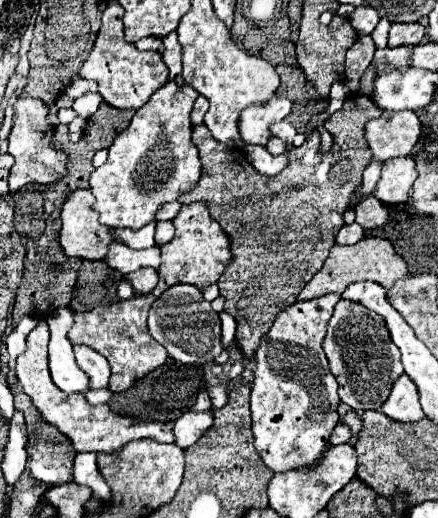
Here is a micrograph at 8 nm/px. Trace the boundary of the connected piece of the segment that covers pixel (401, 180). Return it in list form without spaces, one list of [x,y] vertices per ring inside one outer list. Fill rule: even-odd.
[[[412,156],[386,160],[382,166],[382,176],[374,190],[374,196],[380,202],[388,202],[388,204],[408,202],[408,196],[416,178],[418,178],[418,172]]]

